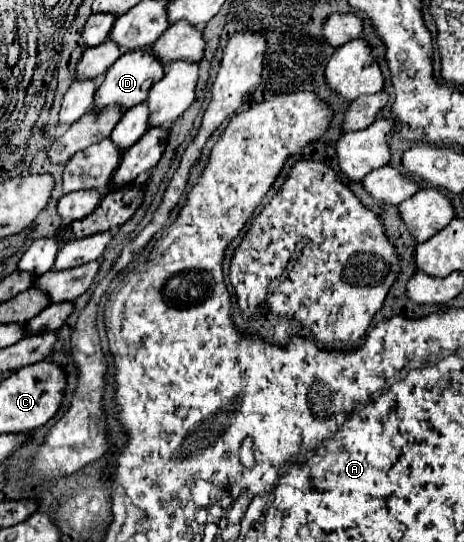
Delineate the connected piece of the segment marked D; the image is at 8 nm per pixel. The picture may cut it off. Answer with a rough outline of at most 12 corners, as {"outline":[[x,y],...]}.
{"outline":[[151,48],[125,52],[95,94],[95,108],[147,100],[165,74]]}

